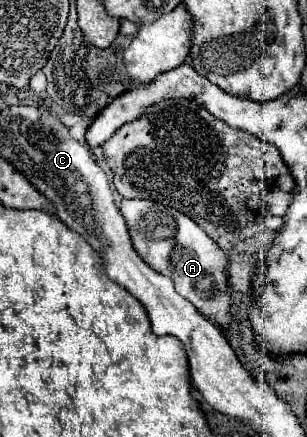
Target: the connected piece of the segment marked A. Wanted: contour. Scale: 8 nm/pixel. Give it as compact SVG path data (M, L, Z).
M122 200L120 212L124 214L130 240L138 256L156 272L170 276L176 284L176 292L184 296L194 308L220 328L228 328L232 314L232 296L228 286L228 256L216 246L216 242L188 216L174 208L164 208L152 200Z

